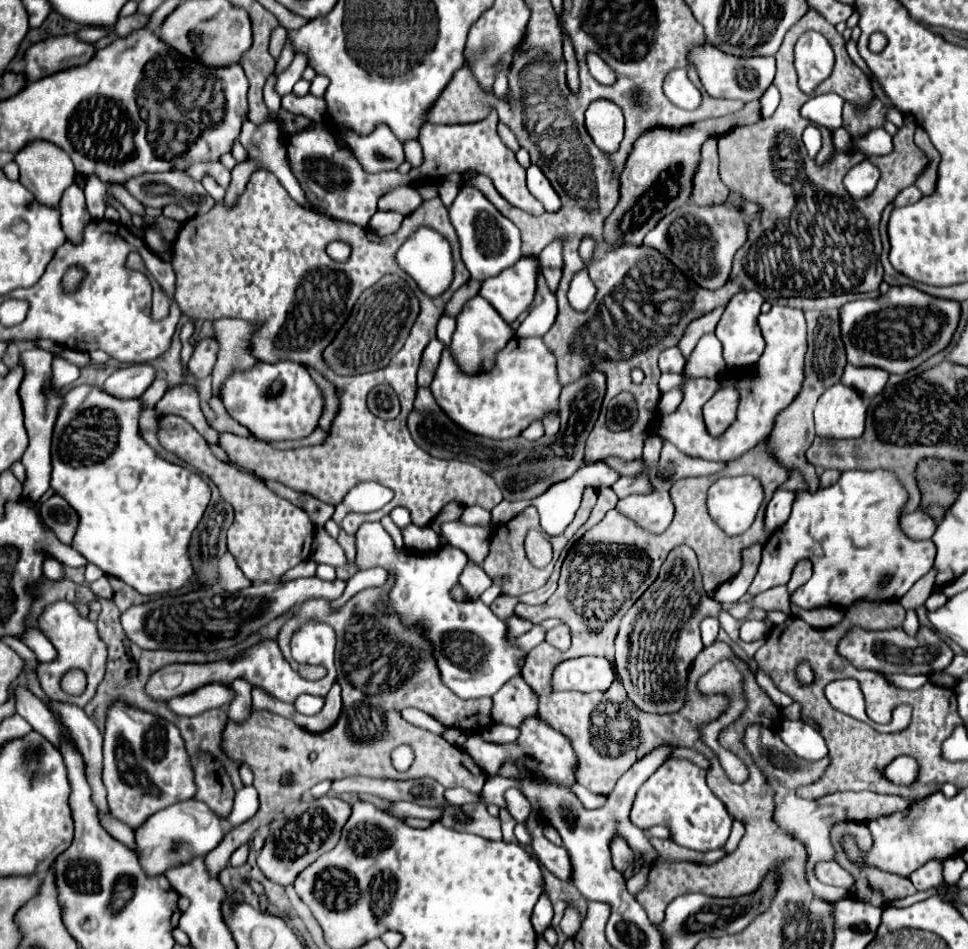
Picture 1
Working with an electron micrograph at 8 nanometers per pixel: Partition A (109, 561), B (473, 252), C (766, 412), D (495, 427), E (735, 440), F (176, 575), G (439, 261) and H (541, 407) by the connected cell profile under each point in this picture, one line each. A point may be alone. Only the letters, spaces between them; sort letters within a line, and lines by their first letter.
A F
B
C E
D H
G

